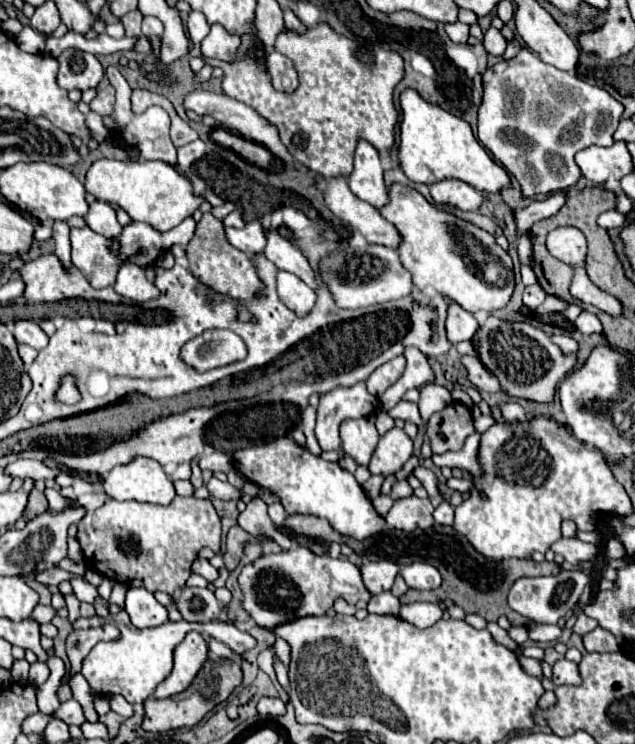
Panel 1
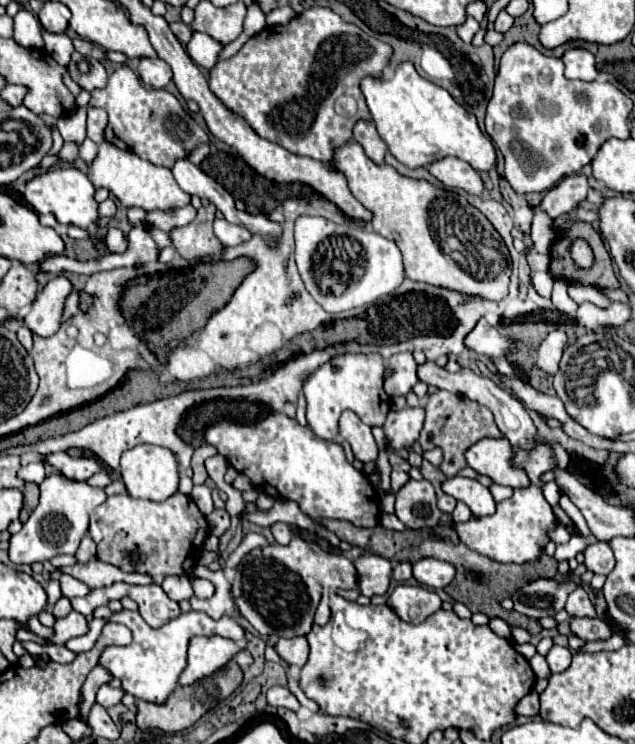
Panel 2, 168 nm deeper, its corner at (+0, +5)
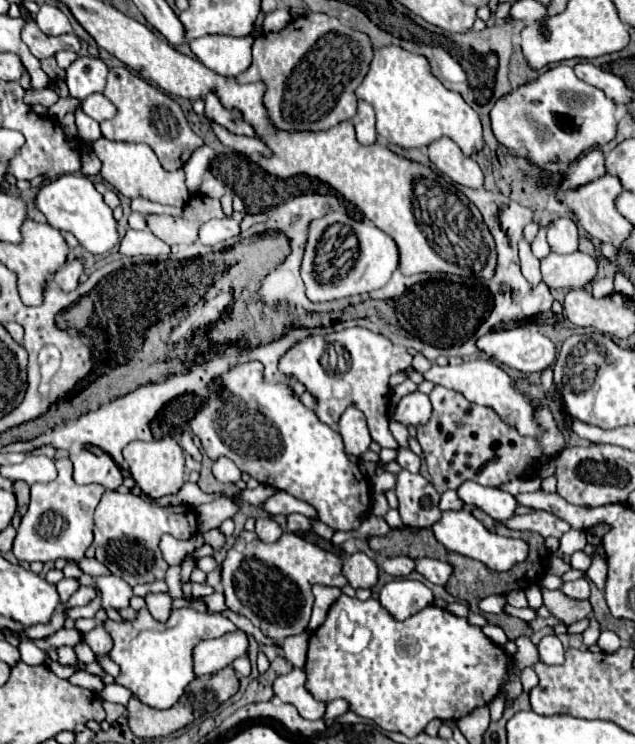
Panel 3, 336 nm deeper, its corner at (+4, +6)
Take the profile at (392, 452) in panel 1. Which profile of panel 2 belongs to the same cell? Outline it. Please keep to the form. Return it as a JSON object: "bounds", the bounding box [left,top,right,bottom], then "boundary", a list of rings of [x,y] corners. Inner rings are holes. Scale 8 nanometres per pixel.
{"bounds":[385,407,425,451],"boundary":[[[405,407],[391,411],[385,421],[385,435],[393,451],[401,451],[419,439],[425,421],[425,407]]]}

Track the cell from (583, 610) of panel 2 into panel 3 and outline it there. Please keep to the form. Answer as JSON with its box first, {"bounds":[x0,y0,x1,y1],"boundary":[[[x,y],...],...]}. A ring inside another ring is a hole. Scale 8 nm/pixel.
{"bounds":[561,578,589,600],"boundary":[[[579,578],[579,580],[573,580],[573,582],[565,582],[561,590],[573,600],[587,600],[589,598],[589,580]]]}

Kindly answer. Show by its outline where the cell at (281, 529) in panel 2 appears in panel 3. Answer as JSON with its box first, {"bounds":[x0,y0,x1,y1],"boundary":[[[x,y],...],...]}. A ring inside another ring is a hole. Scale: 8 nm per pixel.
{"bounds":[287,514,311,532],"boundary":[[[289,514],[287,516],[287,530],[289,532],[297,532],[297,530],[305,532],[305,530],[311,530],[311,526],[309,526],[309,520],[305,516],[301,516],[301,514]]]}

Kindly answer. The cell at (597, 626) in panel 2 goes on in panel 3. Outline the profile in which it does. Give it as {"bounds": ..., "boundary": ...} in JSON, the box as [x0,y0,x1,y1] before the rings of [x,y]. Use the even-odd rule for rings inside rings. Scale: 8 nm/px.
{"bounds":[543,590,591,624],"boundary":[[[545,590],[543,592],[543,604],[551,610],[553,616],[557,616],[563,624],[573,624],[591,614],[589,600],[569,600],[561,590]]]}

